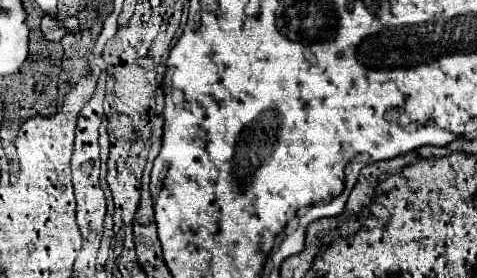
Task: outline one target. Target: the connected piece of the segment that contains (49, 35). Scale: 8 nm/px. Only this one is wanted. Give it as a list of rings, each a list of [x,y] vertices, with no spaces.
[[[43,16],[41,20],[41,32],[43,32],[43,38],[49,40],[49,42],[59,42],[65,34],[67,34],[67,26],[61,26],[53,16]]]

